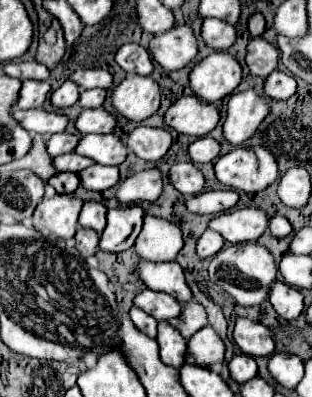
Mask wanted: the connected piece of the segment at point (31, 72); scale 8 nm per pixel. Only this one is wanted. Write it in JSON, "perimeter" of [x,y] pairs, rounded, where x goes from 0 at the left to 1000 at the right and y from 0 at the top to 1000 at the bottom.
{"perimeter":[[[115,151],[96,156],[64,156],[64,202],[103,196],[103,202],[154,202],[160,196],[160,176],[135,161],[122,161]]]}

